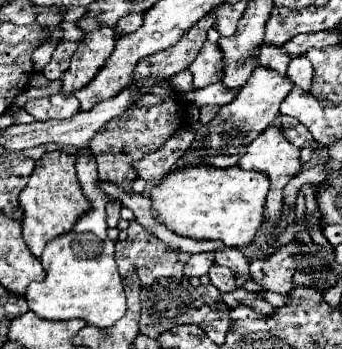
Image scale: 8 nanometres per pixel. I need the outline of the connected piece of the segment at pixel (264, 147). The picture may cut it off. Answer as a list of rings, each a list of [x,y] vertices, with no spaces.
[[[269,127],[265,129],[265,133],[261,133],[247,149],[247,153],[241,157],[241,161],[237,163],[241,169],[255,169],[255,171],[261,171],[269,177],[271,181],[271,187],[269,187],[269,193],[267,193],[267,207],[265,207],[265,231],[269,233],[279,221],[281,221],[281,215],[283,215],[283,187],[289,183],[291,177],[295,177],[299,171],[301,171],[301,163],[299,163],[299,147],[291,145],[277,127]]]

